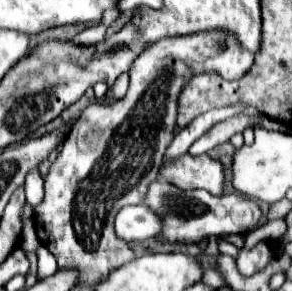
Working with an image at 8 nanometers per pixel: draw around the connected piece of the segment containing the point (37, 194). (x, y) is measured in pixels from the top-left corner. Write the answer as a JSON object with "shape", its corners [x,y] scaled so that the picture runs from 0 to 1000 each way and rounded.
{"shape":[[[106,584],[86,605],[82,649],[89,694],[120,715],[147,687],[147,612],[140,612],[134,584]]]}

